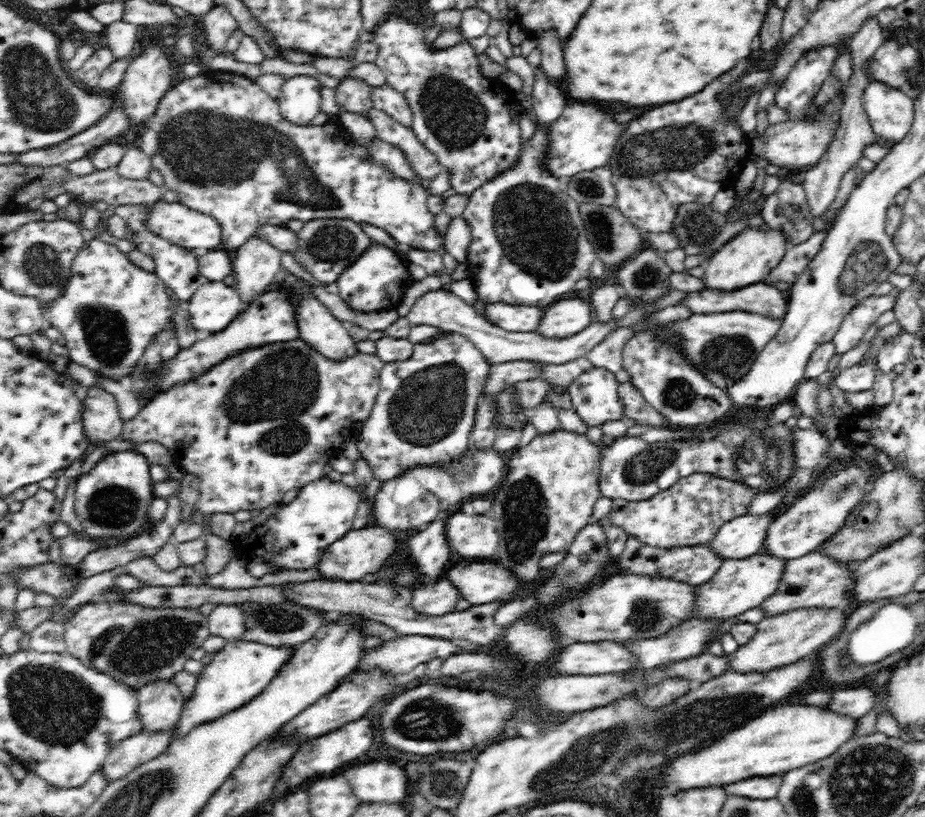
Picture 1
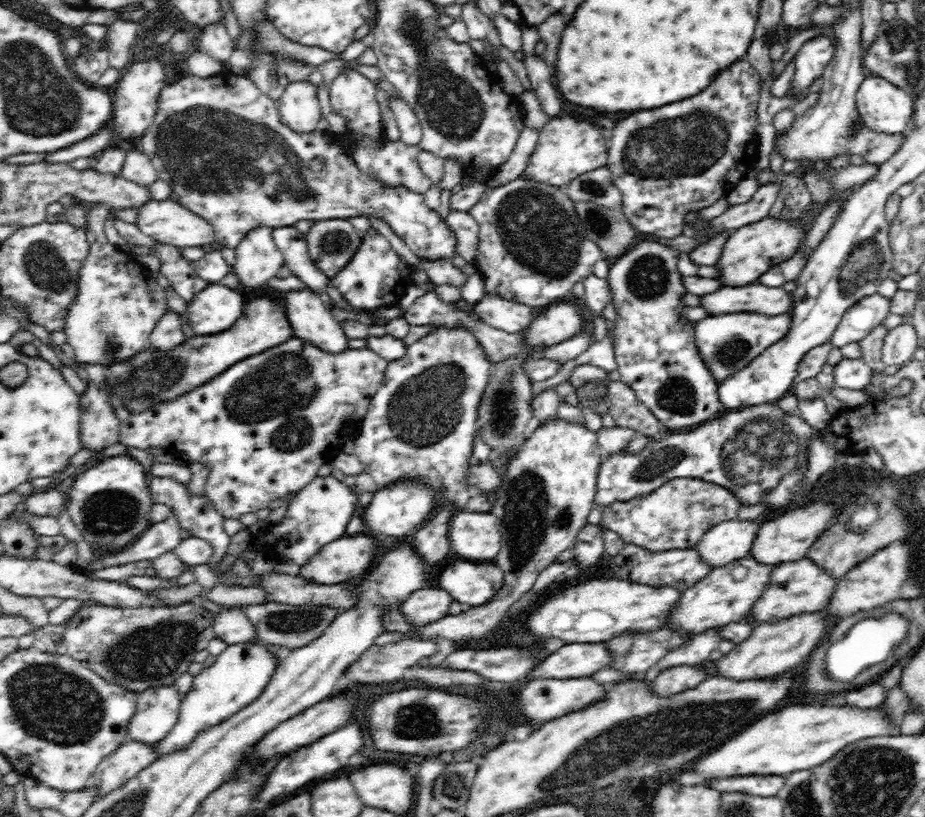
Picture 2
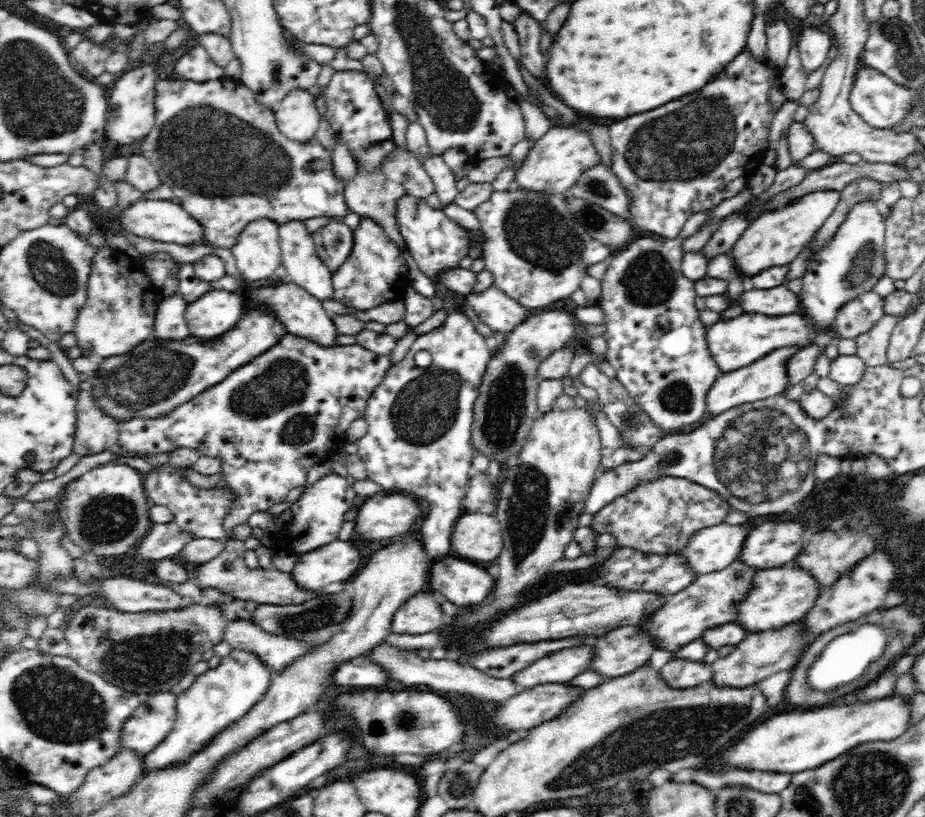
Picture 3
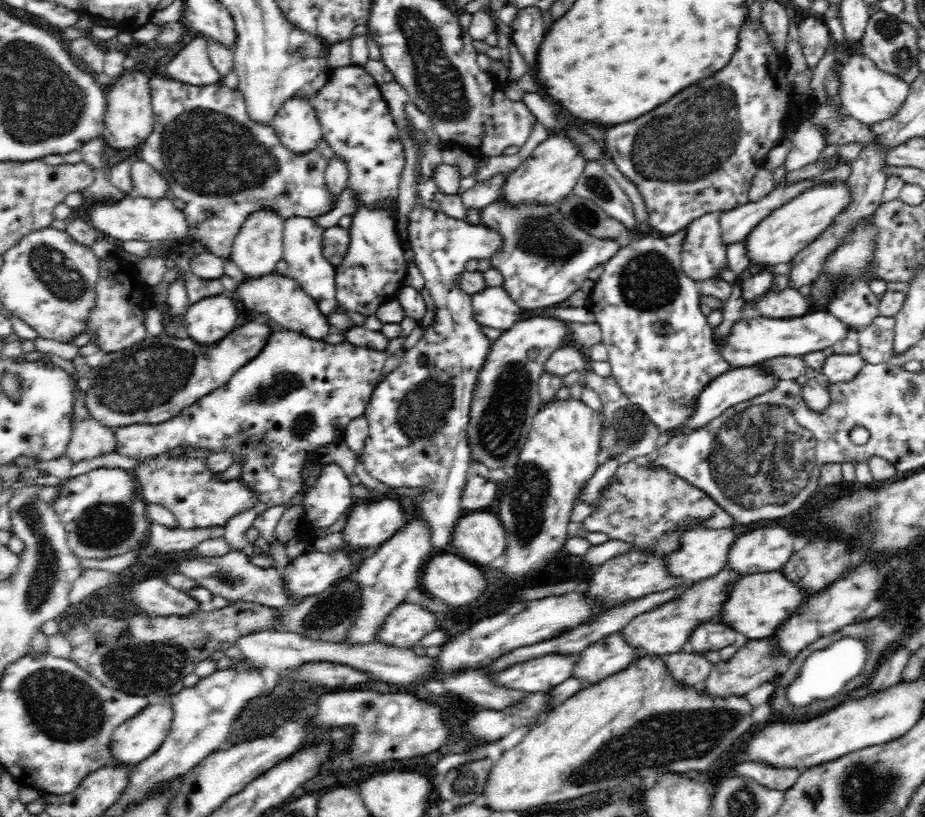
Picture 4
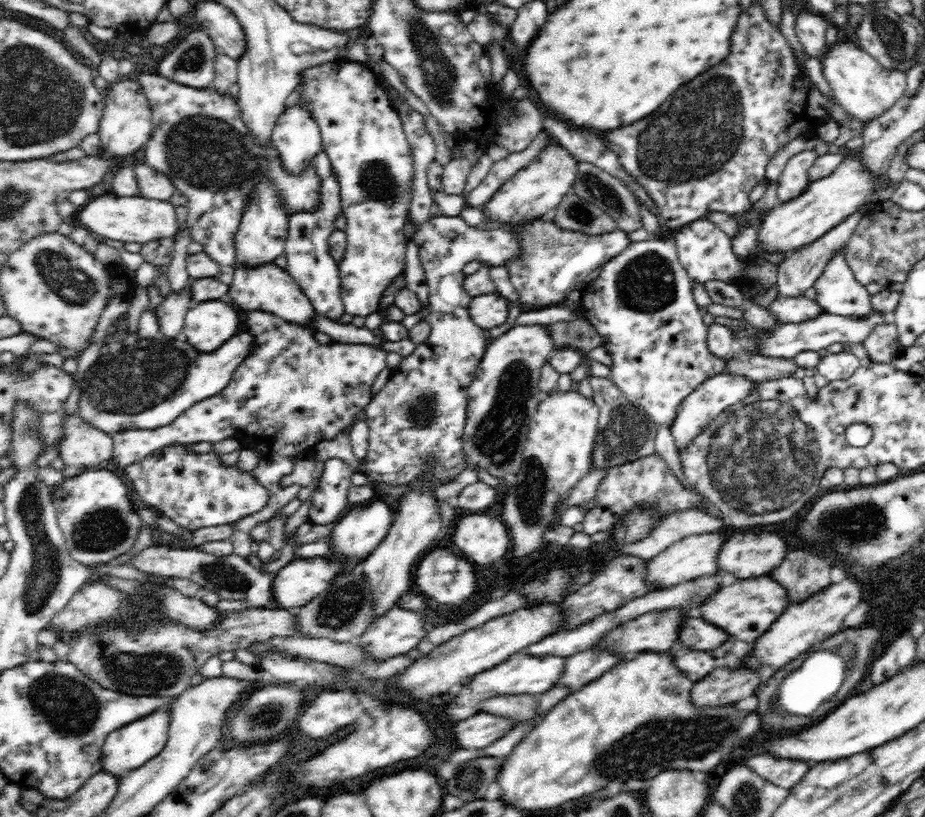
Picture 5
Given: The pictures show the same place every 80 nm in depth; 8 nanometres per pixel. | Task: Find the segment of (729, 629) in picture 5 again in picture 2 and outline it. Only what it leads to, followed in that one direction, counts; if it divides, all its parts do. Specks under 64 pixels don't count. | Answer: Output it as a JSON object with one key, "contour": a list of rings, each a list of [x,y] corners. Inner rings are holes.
{"contour":[[[800,559],[773,566],[771,580],[765,592],[748,608],[745,620],[753,624],[775,623],[794,615],[818,613],[830,600],[837,586],[837,580],[825,574],[814,561]]]}

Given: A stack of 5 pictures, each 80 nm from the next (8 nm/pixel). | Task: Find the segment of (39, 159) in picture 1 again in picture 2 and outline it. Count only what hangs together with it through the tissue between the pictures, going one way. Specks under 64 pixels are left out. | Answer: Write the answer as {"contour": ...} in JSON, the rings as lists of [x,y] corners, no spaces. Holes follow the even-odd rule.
{"contour":[[[108,122],[96,134],[90,135],[90,138],[82,139],[68,148],[48,153],[47,163],[69,163],[76,158],[93,156],[108,146],[112,136],[114,136],[114,127]]]}

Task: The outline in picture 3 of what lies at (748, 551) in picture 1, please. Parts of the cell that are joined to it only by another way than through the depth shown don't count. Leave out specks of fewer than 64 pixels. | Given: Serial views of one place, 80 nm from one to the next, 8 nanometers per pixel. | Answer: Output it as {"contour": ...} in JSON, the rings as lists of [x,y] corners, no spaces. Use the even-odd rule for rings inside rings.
{"contour":[[[743,524],[709,526],[690,534],[686,546],[677,554],[684,557],[686,567],[695,576],[716,572],[736,561],[748,533]]]}

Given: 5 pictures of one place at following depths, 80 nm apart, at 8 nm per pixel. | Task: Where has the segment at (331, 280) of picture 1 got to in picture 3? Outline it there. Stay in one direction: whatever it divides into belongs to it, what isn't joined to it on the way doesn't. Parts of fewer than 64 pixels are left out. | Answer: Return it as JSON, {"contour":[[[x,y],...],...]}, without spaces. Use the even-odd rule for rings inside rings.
{"contour":[[[341,220],[331,222],[314,234],[316,254],[334,272],[350,256],[354,245],[353,229]]]}

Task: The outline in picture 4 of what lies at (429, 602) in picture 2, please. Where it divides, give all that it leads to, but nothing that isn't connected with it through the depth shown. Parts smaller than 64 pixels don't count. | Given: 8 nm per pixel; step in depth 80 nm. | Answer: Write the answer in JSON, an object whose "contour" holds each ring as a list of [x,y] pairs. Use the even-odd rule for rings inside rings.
{"contour":[[[399,604],[382,626],[374,640],[400,649],[417,649],[417,643],[436,629],[437,614],[422,608],[420,604]]]}

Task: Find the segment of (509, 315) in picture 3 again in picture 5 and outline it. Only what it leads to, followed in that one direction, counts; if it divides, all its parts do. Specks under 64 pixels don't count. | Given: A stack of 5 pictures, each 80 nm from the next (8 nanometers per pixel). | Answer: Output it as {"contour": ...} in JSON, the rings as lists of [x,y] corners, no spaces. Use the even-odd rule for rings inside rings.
{"contour":[[[480,295],[471,298],[468,314],[481,329],[490,329],[508,320],[508,309],[506,308],[508,305],[502,295]]]}

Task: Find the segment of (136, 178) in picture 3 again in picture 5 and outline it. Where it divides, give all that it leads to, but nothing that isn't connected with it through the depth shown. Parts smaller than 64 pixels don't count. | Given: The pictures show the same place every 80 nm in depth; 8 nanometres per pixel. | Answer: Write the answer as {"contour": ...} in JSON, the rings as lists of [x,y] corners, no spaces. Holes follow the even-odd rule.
{"contour":[[[146,163],[132,166],[135,172],[140,194],[150,200],[169,201],[176,194],[176,187],[169,176]]]}

